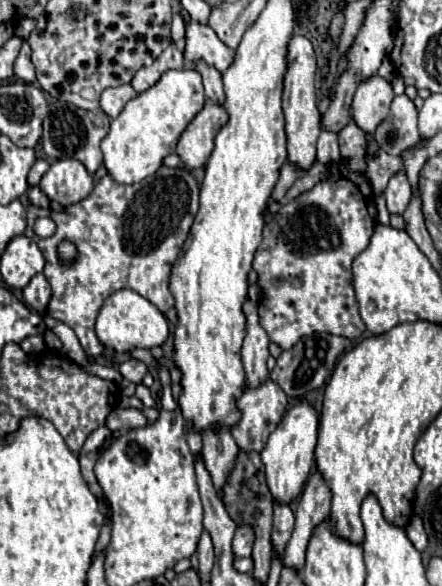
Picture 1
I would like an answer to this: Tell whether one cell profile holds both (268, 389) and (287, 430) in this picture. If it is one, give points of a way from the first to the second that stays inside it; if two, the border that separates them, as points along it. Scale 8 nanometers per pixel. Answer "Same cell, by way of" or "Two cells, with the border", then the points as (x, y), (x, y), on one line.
Two cells, with the border (259, 454), (267, 445), (271, 432), (277, 428), (285, 415), (286, 409), (288, 409), (292, 402)

